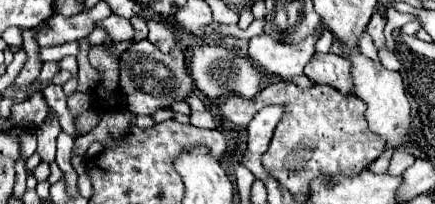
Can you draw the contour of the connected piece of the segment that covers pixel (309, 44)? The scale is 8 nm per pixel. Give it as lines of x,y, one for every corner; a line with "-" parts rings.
259,35
249,41
249,57
265,71
279,75
283,81
293,81
297,75
305,75
305,65
313,59
317,37
307,37
301,43
281,43
269,35

